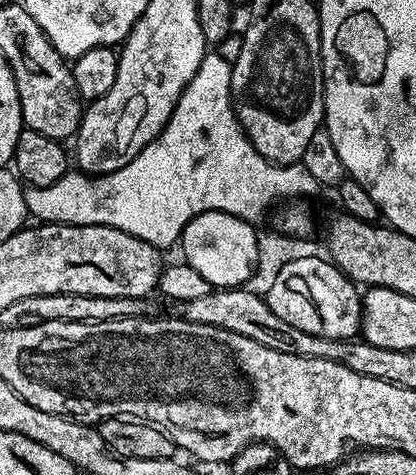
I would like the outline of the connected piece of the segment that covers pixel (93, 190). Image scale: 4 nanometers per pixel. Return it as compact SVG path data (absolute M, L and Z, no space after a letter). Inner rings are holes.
M208 51L197 74L193 74L189 86L185 86L162 134L149 142L141 154L121 166L121 170L102 174L68 170L64 176L57 178L57 182L53 182L53 186L24 187L23 197L28 213L44 224L115 227L151 243L155 248L167 250L170 244L180 243L185 226L197 214L228 212L248 222L259 222L278 200L290 201L292 198L303 198L306 192L320 191L317 178L313 178L302 163L274 164L255 149L253 142L249 142L231 101L232 61L215 52L218 51Z

